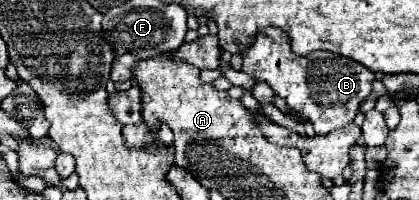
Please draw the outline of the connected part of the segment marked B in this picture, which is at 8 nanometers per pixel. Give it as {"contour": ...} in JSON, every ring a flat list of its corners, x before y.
{"contour":[[275,26,257,34,255,44,245,52,241,70,255,80,267,82,293,112,311,120,315,134,327,134,339,126,347,126,359,112,361,102,369,96,375,80,375,74,369,68,341,54,319,50,307,56,297,56,291,50,289,36]]}

